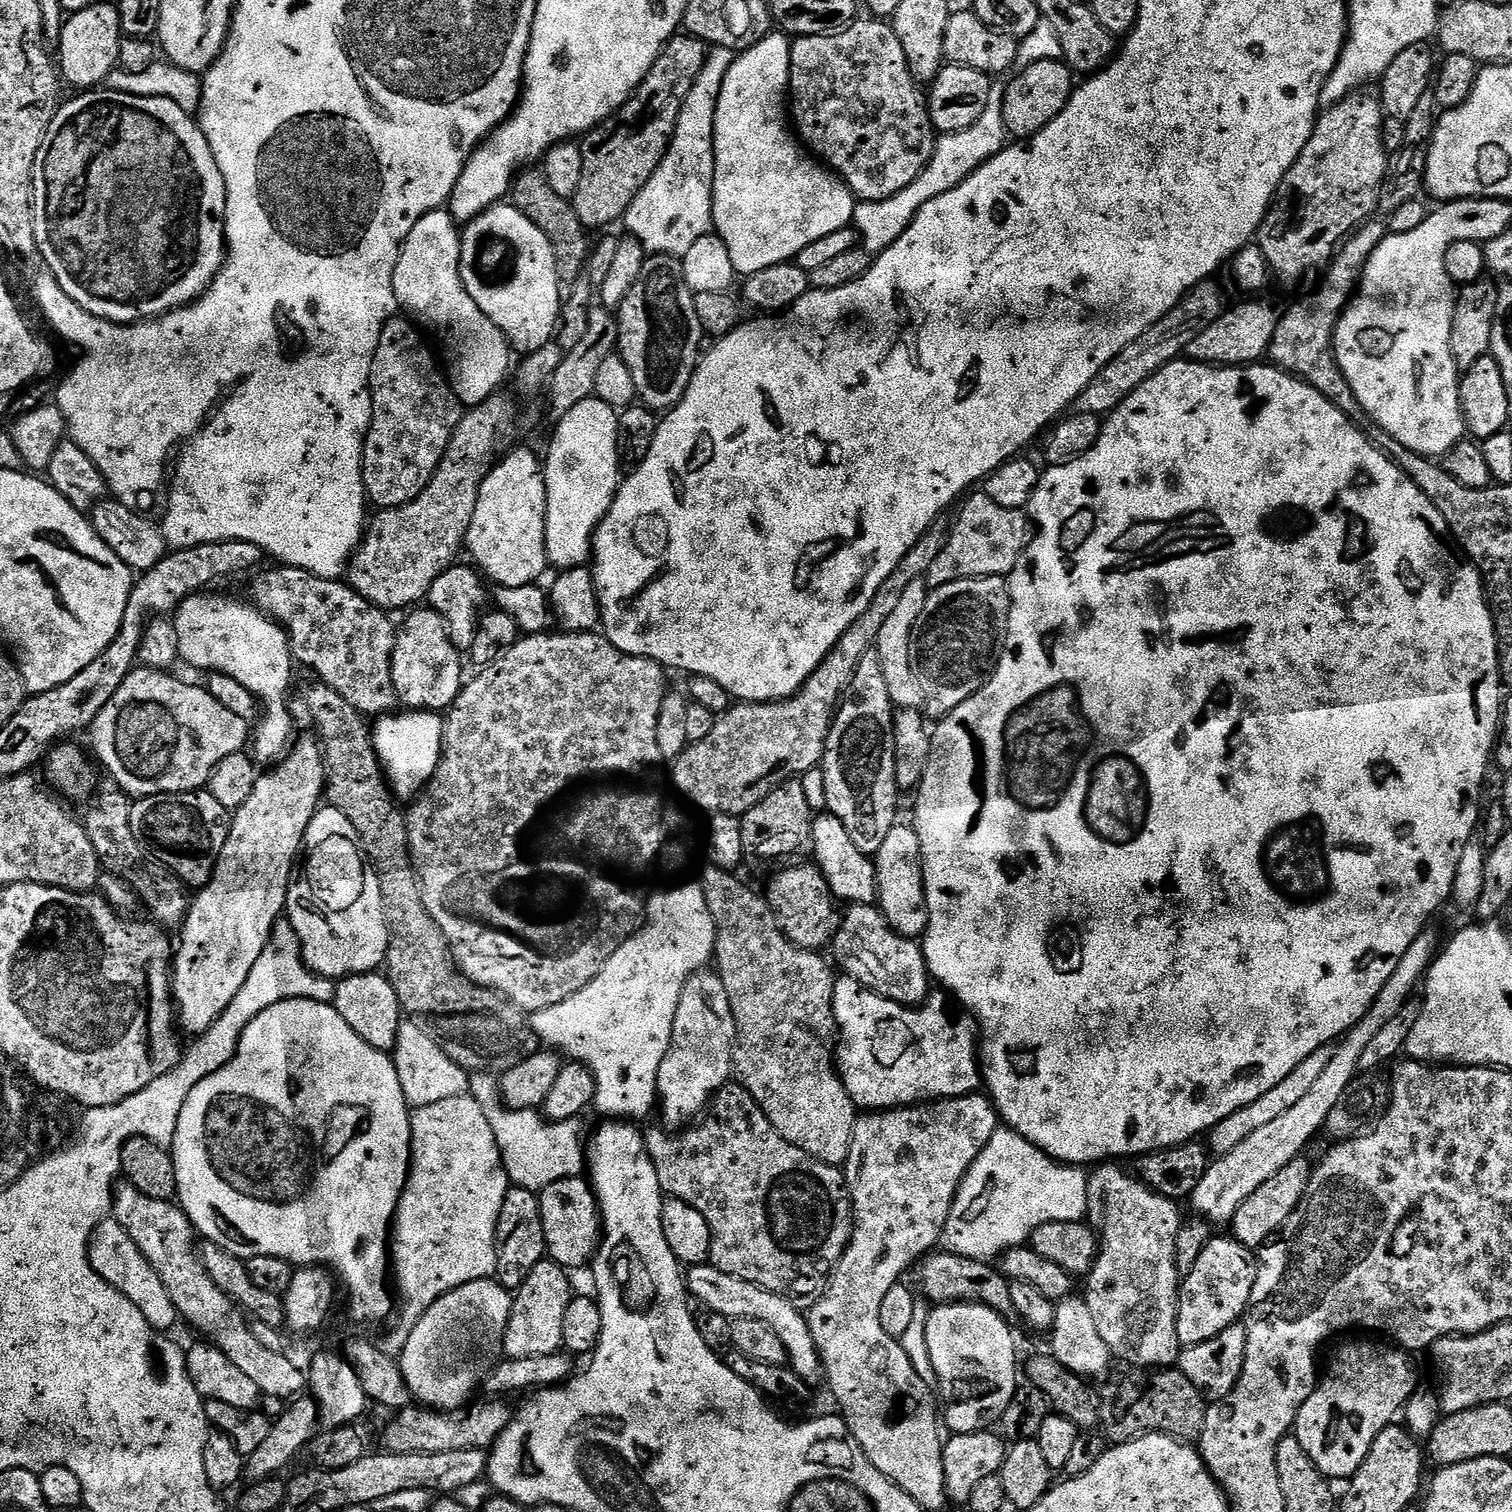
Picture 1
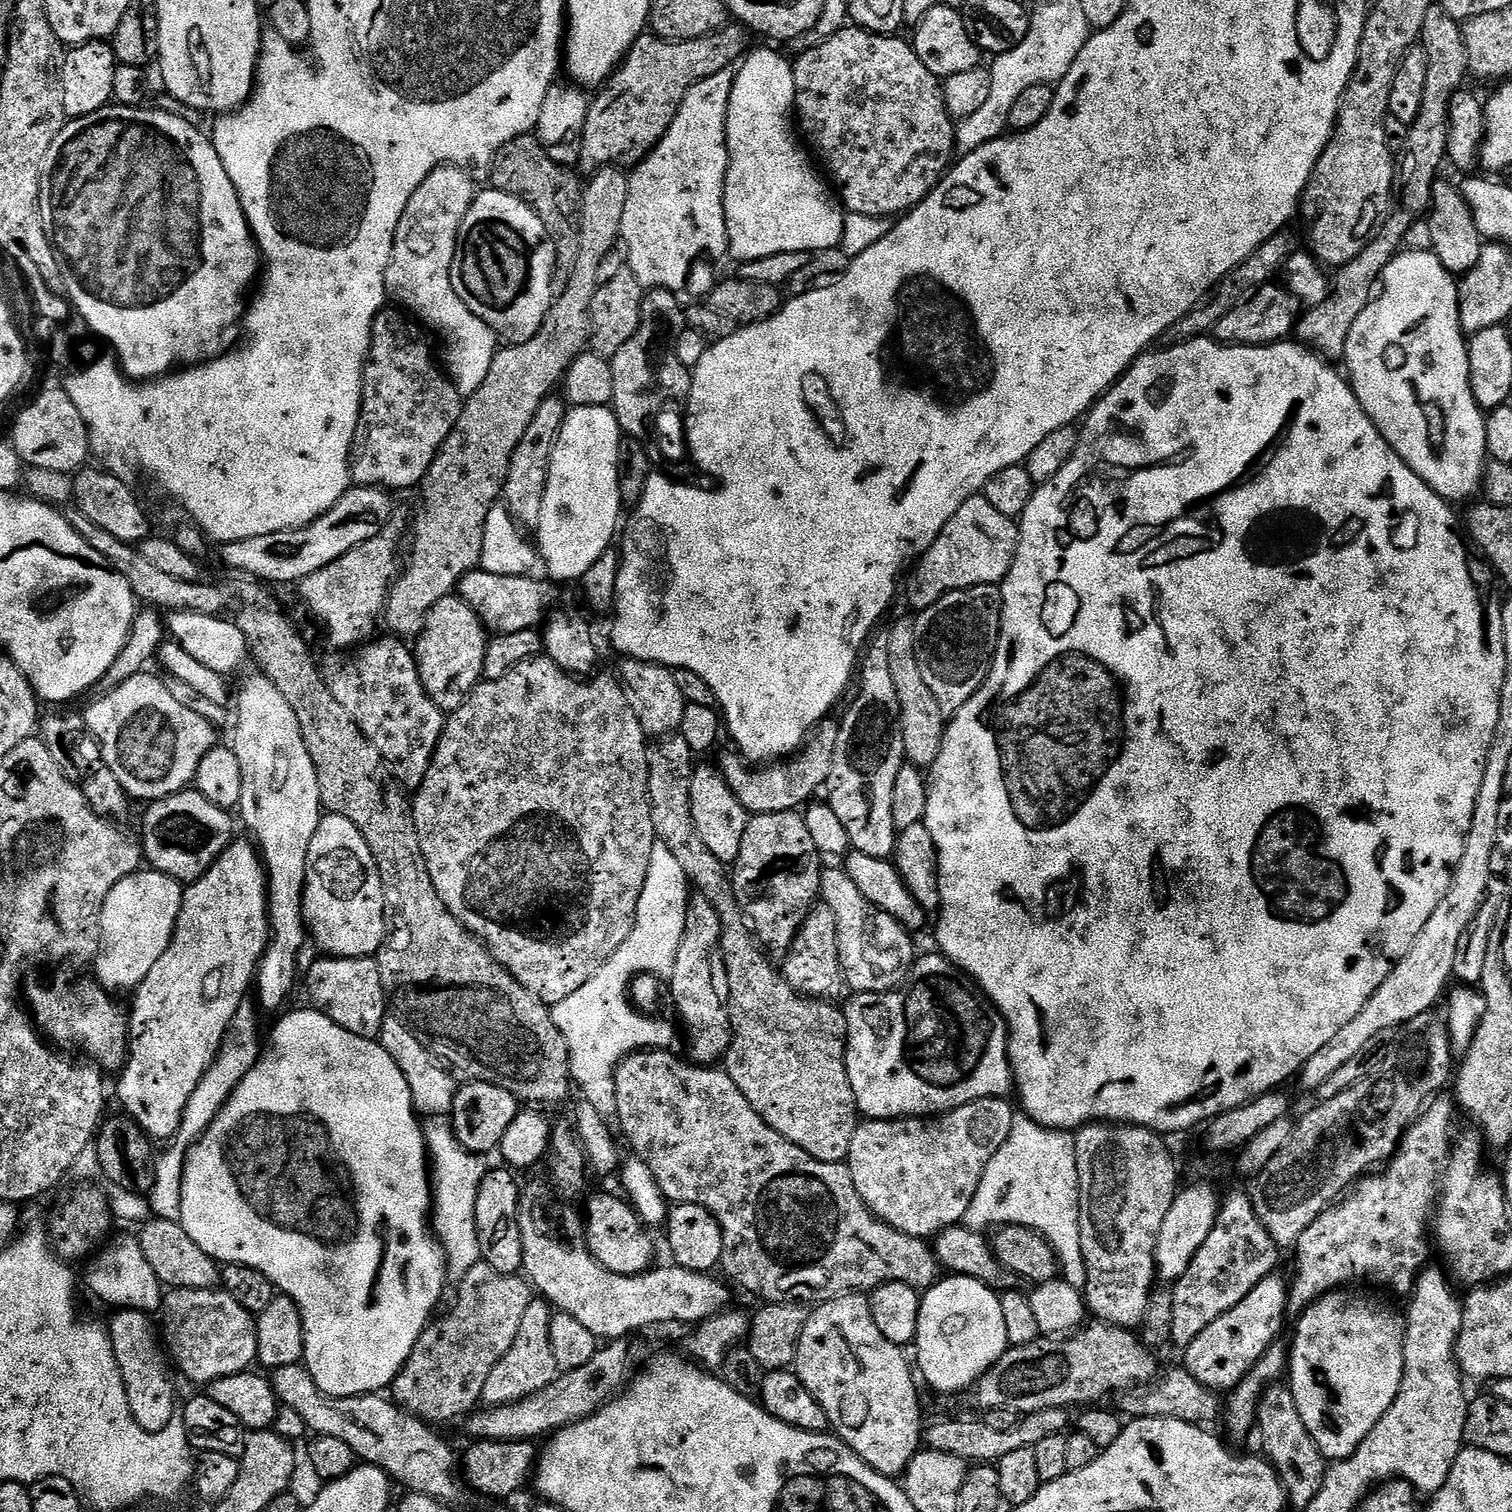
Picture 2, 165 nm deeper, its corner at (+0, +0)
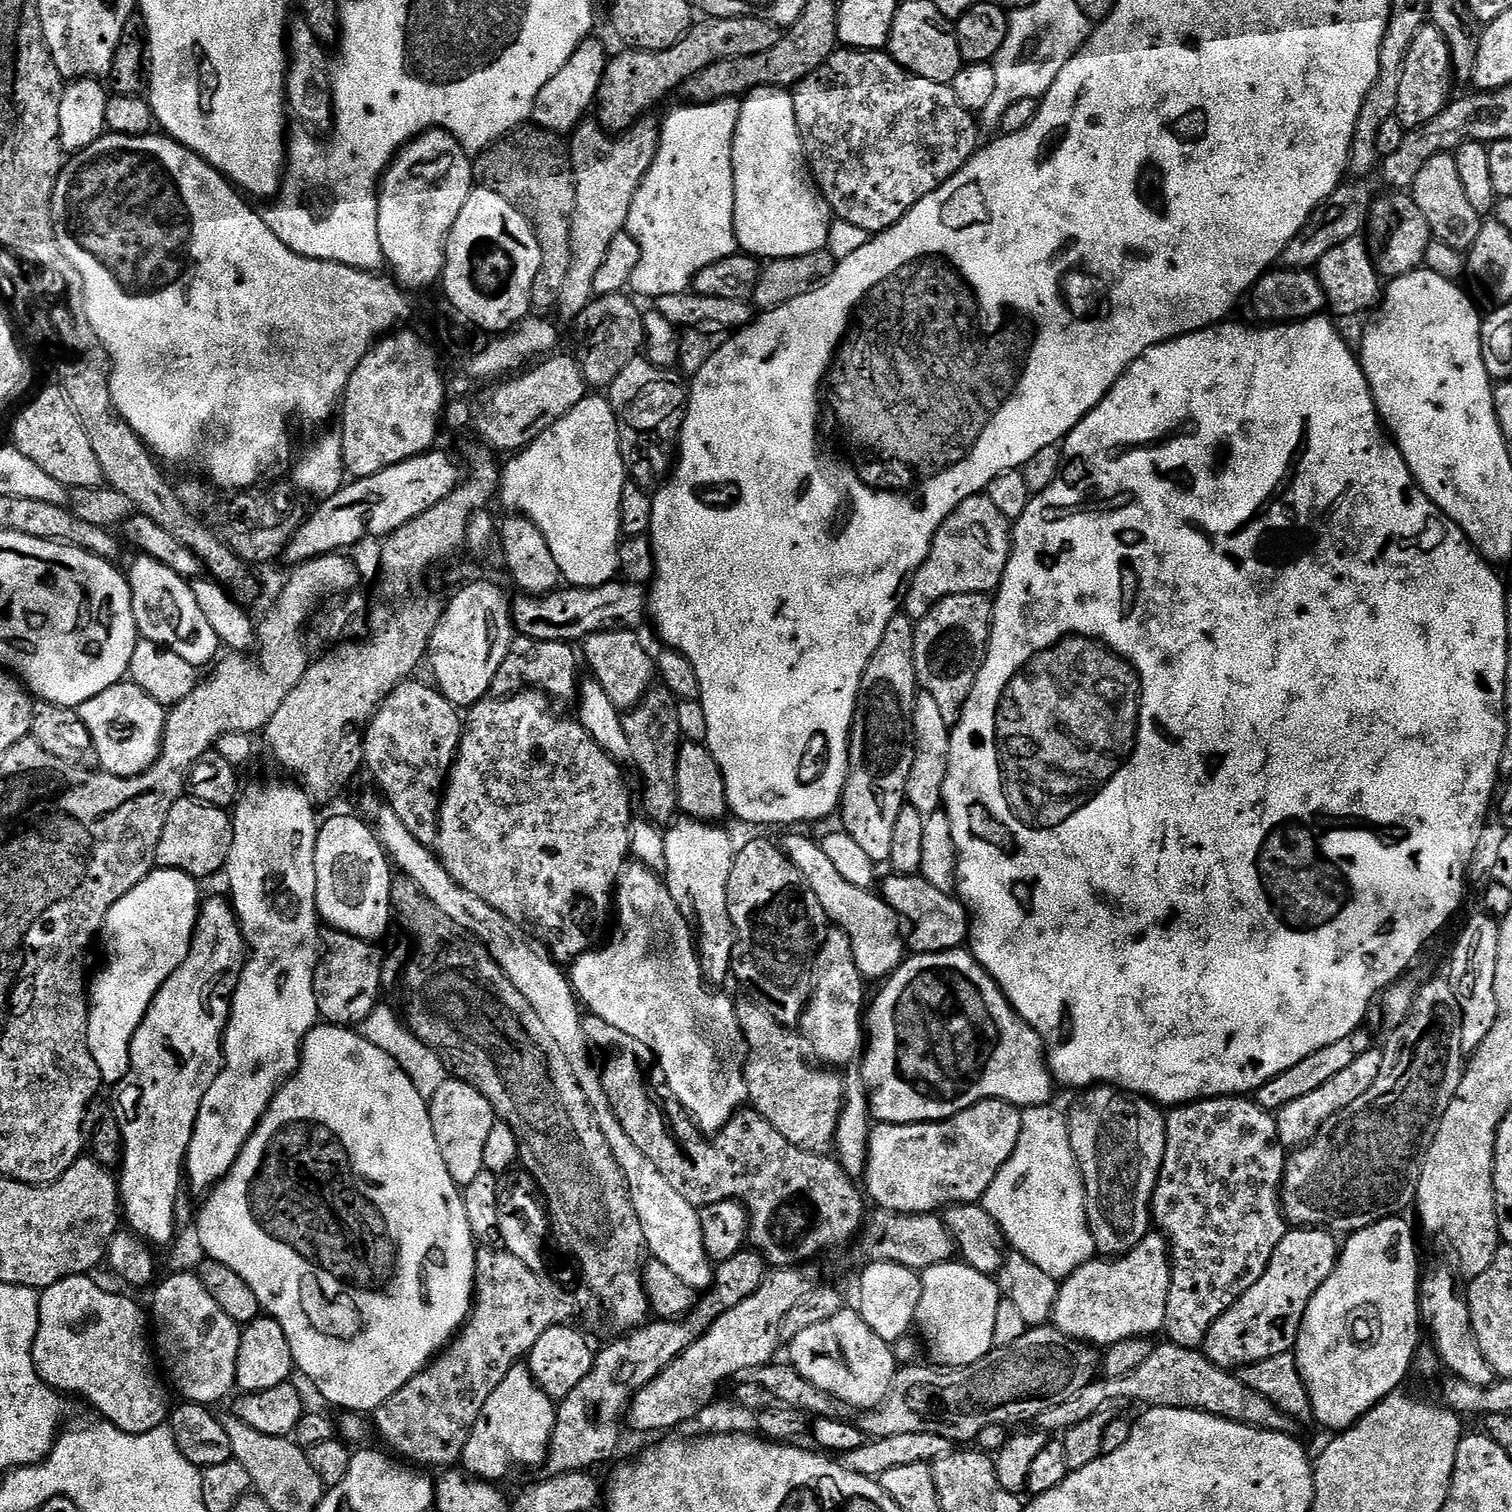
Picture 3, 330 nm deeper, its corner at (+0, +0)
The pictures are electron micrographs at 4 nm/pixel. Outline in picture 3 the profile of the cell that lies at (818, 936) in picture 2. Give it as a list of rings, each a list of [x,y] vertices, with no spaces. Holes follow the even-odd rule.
[[[835,926],[829,927],[829,932],[825,934],[823,933],[822,939],[818,944],[818,951],[814,957],[814,967],[811,974],[811,979],[814,981],[812,984],[812,998],[808,1002],[808,1007],[804,1013],[803,1018],[800,1019],[798,1028],[799,1031],[804,1031],[803,1039],[807,1041],[809,1040],[812,1043],[812,1052],[817,1056],[815,1059],[819,1061],[821,1065],[824,1066],[840,1066],[836,1064],[848,1064],[852,1059],[859,1057],[861,1055],[862,1049],[866,1044],[866,996],[864,1000],[864,987],[866,987],[866,981],[862,973],[858,970],[858,966],[854,962],[854,950],[850,946],[850,938],[848,935],[841,930],[841,928],[837,928]]]

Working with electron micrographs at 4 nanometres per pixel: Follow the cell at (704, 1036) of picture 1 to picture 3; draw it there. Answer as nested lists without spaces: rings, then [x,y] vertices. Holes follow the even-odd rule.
[[[680,818],[664,832],[664,845],[666,846],[666,866],[662,873],[662,879],[668,885],[670,898],[674,898],[678,910],[694,925],[695,931],[698,933],[698,955],[704,971],[704,979],[708,981],[709,985],[717,986],[716,984],[722,983],[724,979],[729,979],[732,970],[734,937],[732,935],[732,919],[728,913],[728,883],[734,855],[732,840],[715,823]]]

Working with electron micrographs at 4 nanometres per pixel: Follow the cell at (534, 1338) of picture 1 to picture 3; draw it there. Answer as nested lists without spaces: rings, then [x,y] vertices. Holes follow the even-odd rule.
[[[527,1363],[514,1365],[510,1374],[498,1382],[498,1390],[486,1398],[486,1406],[482,1406],[482,1414],[470,1430],[470,1442],[466,1442],[462,1457],[463,1471],[478,1480],[501,1482],[515,1468],[541,1467],[548,1459],[556,1410],[557,1405],[536,1385]]]

